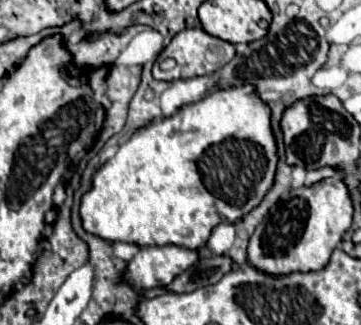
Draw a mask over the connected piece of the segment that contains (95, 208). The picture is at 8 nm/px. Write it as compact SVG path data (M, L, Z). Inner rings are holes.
M215 85L211 89L207 89L205 97L199 99L197 103L185 105L181 107L175 115L171 117L161 117L151 121L151 125L147 125L145 129L141 129L137 135L133 135L127 143L123 143L119 147L119 151L115 153L115 157L111 157L93 177L93 187L83 195L81 199L81 219L83 219L83 227L85 231L107 239L107 241L127 241L127 243L135 243L139 247L153 247L153 245L181 245L187 249L201 249L207 245L211 231L221 225L221 223L235 223L239 219L243 219L247 213L251 213L251 209L255 209L263 197L269 193L269 189L275 183L275 173L277 173L277 139L271 127L271 109L269 105L257 95L255 85L237 85L237 87L221 87Z

